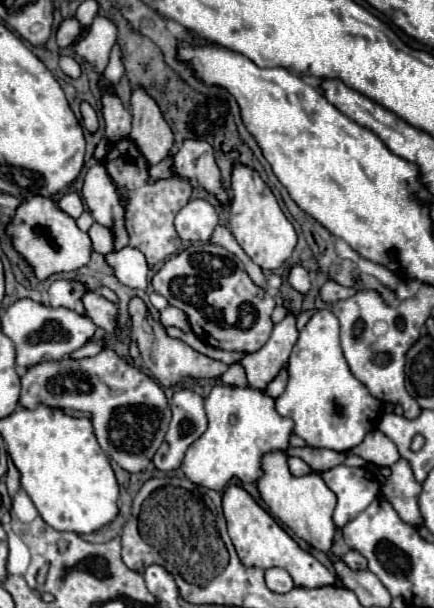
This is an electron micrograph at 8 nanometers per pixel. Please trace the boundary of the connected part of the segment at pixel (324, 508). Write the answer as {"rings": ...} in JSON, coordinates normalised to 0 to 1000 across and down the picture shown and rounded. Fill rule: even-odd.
{"rings":[[[659,737],[659,740],[631,740],[604,750],[599,773],[604,783],[590,789],[594,809],[608,822],[608,829],[622,836],[622,842],[650,855],[687,885],[705,888],[714,898],[742,908],[760,908],[767,885],[774,878],[774,865],[767,859],[770,832],[774,832],[774,813],[751,799],[742,780],[793,763],[797,747],[770,743],[756,737]],[[687,750],[714,766],[714,780],[705,783],[677,783],[664,770],[664,753]]]}

